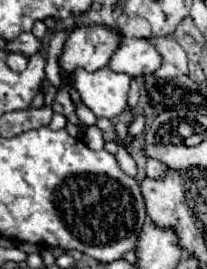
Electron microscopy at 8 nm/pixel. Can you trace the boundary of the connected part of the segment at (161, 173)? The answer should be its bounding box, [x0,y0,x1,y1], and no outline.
[146,159,166,179]

